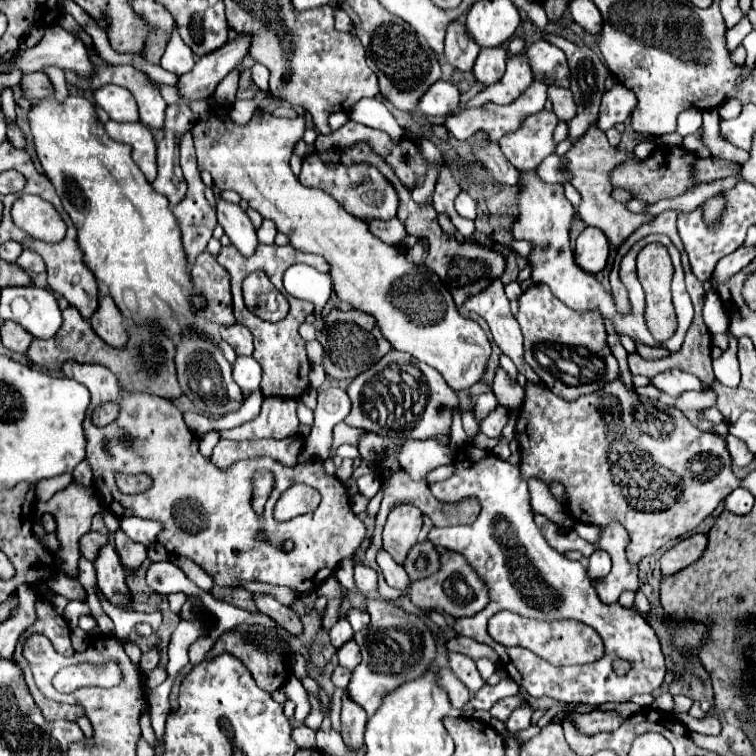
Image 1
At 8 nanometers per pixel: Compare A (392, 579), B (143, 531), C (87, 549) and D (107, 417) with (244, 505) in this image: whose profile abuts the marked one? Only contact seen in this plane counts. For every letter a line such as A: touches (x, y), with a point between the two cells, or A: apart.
A: apart
B: touches (148, 518)
C: apart
D: touches (118, 414)

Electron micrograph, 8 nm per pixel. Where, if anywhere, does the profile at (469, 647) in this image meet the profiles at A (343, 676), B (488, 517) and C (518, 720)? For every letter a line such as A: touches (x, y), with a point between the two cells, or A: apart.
A: apart
B: touches (470, 638)
C: apart

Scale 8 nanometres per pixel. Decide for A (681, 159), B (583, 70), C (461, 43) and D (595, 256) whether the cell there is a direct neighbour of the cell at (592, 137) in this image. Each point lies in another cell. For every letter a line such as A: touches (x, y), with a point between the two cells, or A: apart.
A: touches (612, 168)
B: touches (587, 128)
C: apart
D: touches (601, 230)

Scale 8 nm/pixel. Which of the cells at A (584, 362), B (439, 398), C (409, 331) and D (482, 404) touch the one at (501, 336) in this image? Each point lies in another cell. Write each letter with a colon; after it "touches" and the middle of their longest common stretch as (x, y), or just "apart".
A: touches (522, 352)
B: apart
C: touches (460, 313)
D: apart

